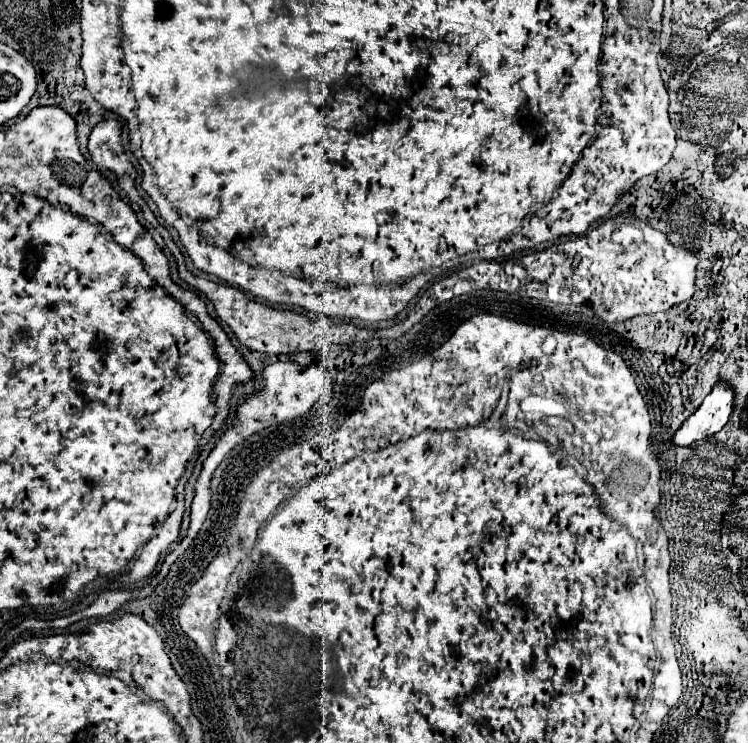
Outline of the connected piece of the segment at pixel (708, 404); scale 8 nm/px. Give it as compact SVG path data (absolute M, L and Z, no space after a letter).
M718 382L714 390L706 396L706 400L700 404L700 408L678 428L672 442L676 446L686 448L720 432L732 414L732 400L732 386L728 382Z

